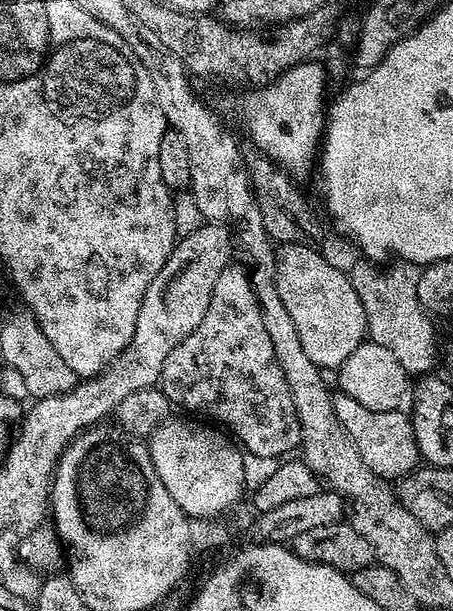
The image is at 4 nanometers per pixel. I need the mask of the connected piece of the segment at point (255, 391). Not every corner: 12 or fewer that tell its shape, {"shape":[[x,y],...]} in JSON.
{"shape":[[247,270],[218,277],[166,357],[169,404],[204,406],[249,456],[300,422]]}

